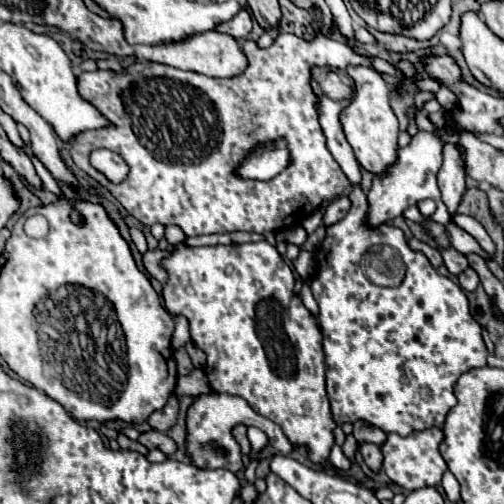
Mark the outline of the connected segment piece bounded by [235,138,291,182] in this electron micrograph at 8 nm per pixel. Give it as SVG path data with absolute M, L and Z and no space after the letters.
M277 138L277 140L265 142L265 148L261 150L259 158L245 158L235 172L245 180L265 182L281 174L281 170L285 170L289 162L291 162L291 152L287 142L283 138Z

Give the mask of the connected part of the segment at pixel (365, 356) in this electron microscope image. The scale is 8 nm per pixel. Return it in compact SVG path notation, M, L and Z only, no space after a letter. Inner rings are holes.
M325 68L311 70L313 92L319 100L317 102L319 124L325 132L329 152L337 160L337 164L341 166L351 184L349 190L351 208L341 222L327 228L327 236L315 254L317 272L311 278L311 292L319 304L319 326L323 332L323 352L327 364L327 394L331 402L331 412L337 424L345 424L345 422L353 424L357 420L365 420L381 428L383 432L409 436L415 430L425 430L443 424L447 412L457 404L457 398L453 394L453 386L457 378L471 368L485 366L487 348L481 336L481 326L471 316L469 300L463 294L463 290L457 284L453 284L447 276L439 276L437 270L429 264L429 260L421 252L413 252L407 246L407 240L403 238L403 232L399 228L383 224L381 228L373 230L365 224L367 196L360 184L362 177L360 166L339 122L339 116L349 106L349 100L341 100L341 102L329 100L315 86L323 74ZM375 244L397 244L397 252L401 254L401 260L407 268L405 278L399 286L385 288L367 280L361 268L361 260L365 252Z

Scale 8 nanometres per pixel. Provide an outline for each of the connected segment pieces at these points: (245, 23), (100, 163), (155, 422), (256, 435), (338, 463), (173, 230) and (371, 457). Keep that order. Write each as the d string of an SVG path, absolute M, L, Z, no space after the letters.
M241 10L233 20L219 24L215 30L225 32L225 34L231 34L233 38L241 40L241 38L247 38L247 34L251 32L251 24L253 24L253 20L251 20L251 16L247 14L247 10Z
M93 150L91 166L103 172L111 182L121 182L129 172L123 158L111 150Z
M171 394L169 402L161 408L161 410L155 410L151 416L149 416L149 424L153 430L159 430L159 432L167 432L175 420L177 420L177 412L179 412L179 398L177 394Z
M251 426L251 428L247 430L247 436L249 436L249 442L251 442L251 446L253 446L253 452L251 452L251 454L257 454L259 450L263 450L263 448L267 446L267 436L265 436L263 430Z
M337 444L333 446L333 450L331 450L331 456L329 456L329 458L331 458L333 466L335 466L335 468L339 468L339 470L349 470L349 466L351 466L351 464L349 464L349 458L345 458L345 454L341 452L341 448L339 448Z
M167 226L167 228L165 228L165 238L167 238L167 242L169 242L171 246L175 246L175 244L181 244L187 236L183 234L183 230L181 230L179 226Z
M357 442L357 450L363 456L363 462L371 470L381 470L381 450L379 450L379 446L373 446L371 442Z

